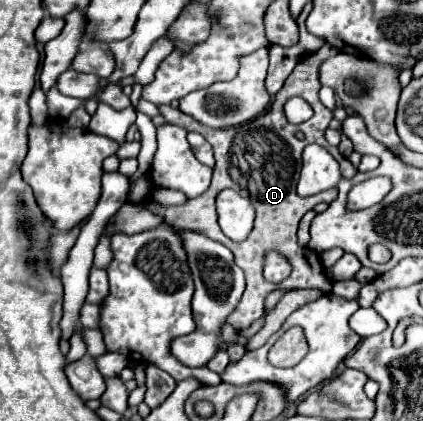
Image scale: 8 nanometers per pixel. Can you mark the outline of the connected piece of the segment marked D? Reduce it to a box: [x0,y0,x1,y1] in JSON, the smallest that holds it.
[160,43,358,329]

